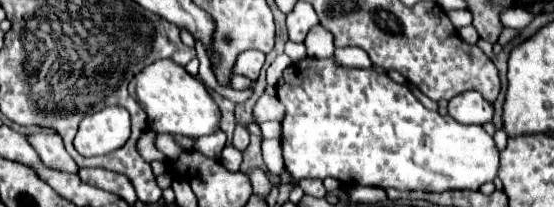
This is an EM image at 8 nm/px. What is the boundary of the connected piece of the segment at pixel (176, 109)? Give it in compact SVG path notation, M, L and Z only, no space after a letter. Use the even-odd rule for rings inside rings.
M170 59L156 61L140 71L128 85L130 95L140 103L140 107L148 113L150 129L154 133L168 133L198 139L204 135L212 135L220 129L220 109L210 97L204 83L192 77L184 67L170 63Z

